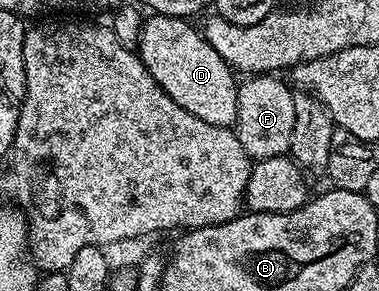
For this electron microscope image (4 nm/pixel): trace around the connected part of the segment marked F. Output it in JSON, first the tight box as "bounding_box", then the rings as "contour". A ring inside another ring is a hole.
{"bounding_box":[234,73,294,161],"contour":[[[272,73],[254,75],[245,78],[236,89],[238,109],[234,130],[238,141],[242,141],[242,149],[246,149],[248,158],[253,161],[273,159],[290,152],[290,139],[294,134],[294,91],[280,79],[283,78]]]}

